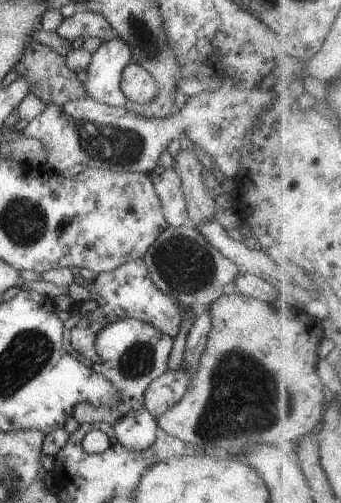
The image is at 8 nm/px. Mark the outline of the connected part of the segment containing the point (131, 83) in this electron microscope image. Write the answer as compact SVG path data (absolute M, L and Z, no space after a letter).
M131 61L123 69L120 88L128 102L139 105L150 104L160 93L160 87L154 75L135 61Z

